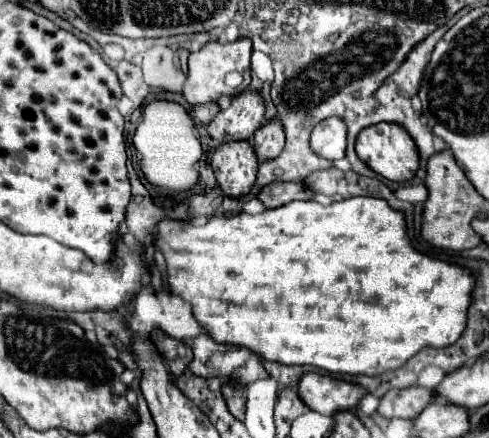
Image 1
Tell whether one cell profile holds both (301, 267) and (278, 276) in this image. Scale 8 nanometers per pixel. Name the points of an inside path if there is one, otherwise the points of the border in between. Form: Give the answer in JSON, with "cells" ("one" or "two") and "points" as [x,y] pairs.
{"cells":"one","points":[[288,279]]}

